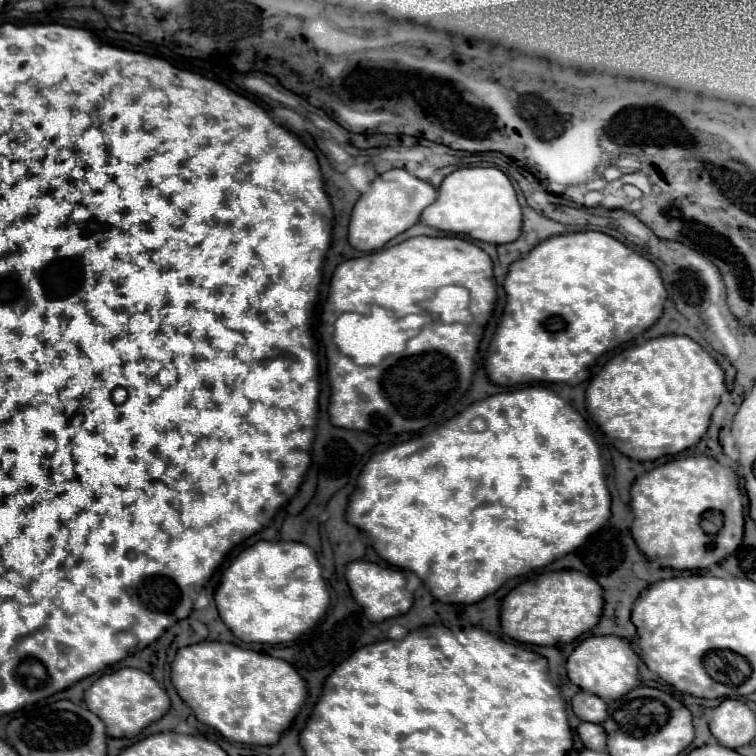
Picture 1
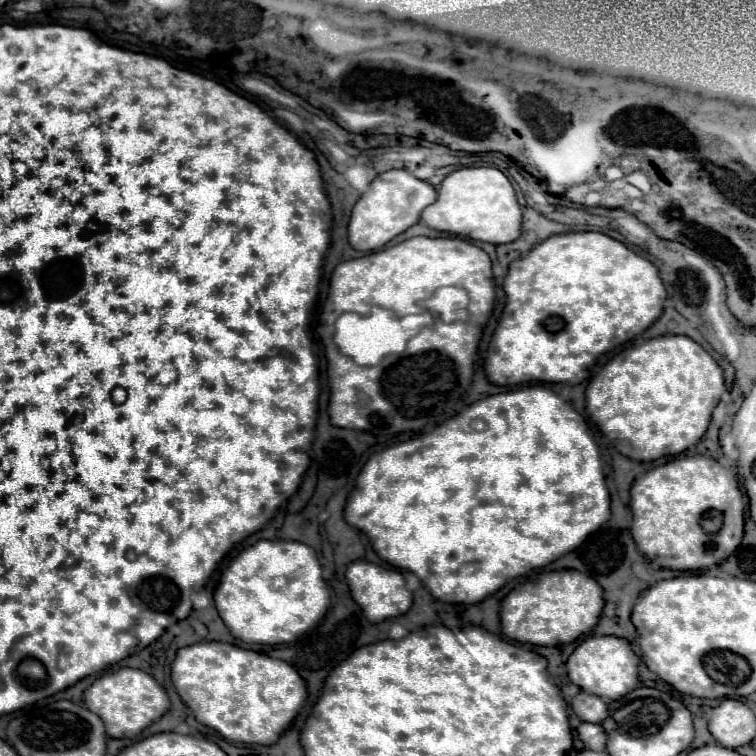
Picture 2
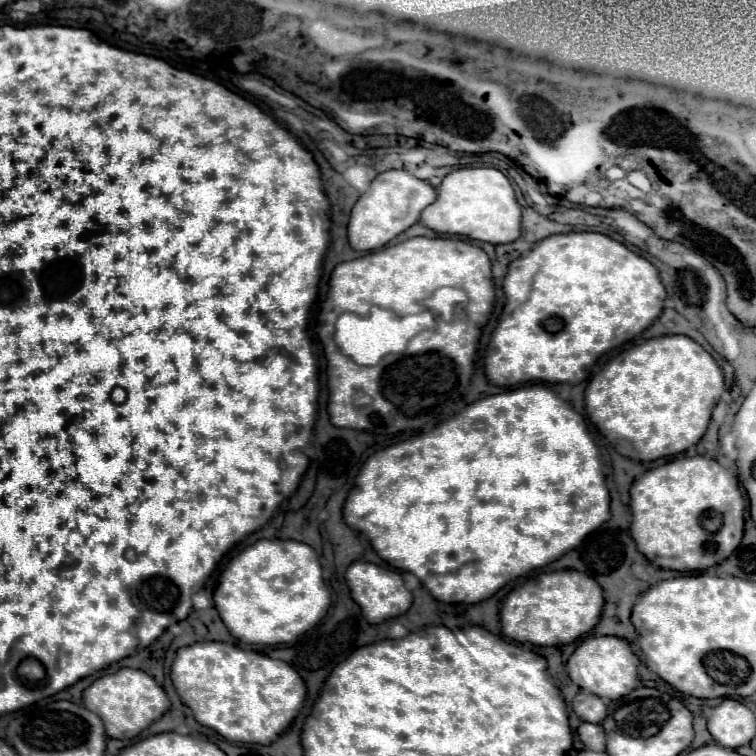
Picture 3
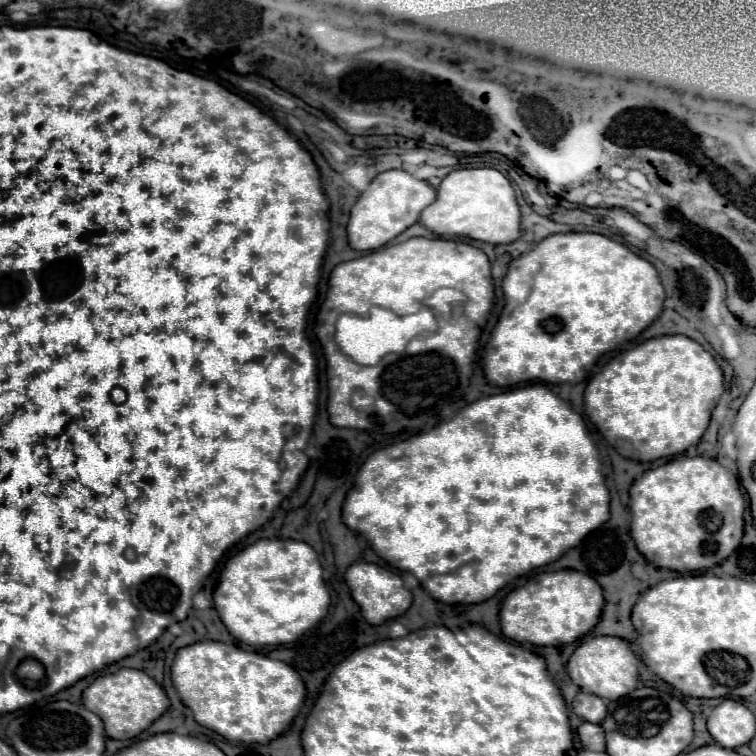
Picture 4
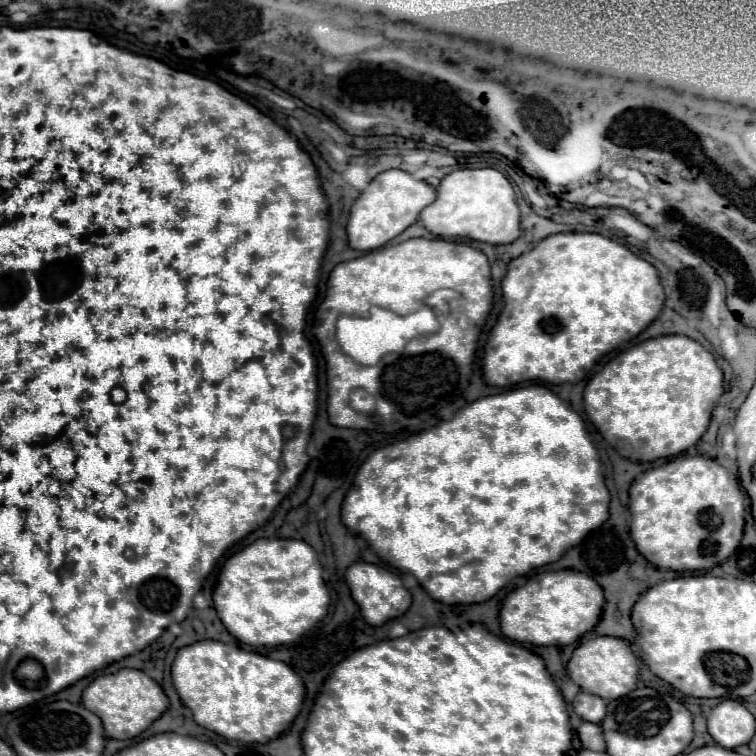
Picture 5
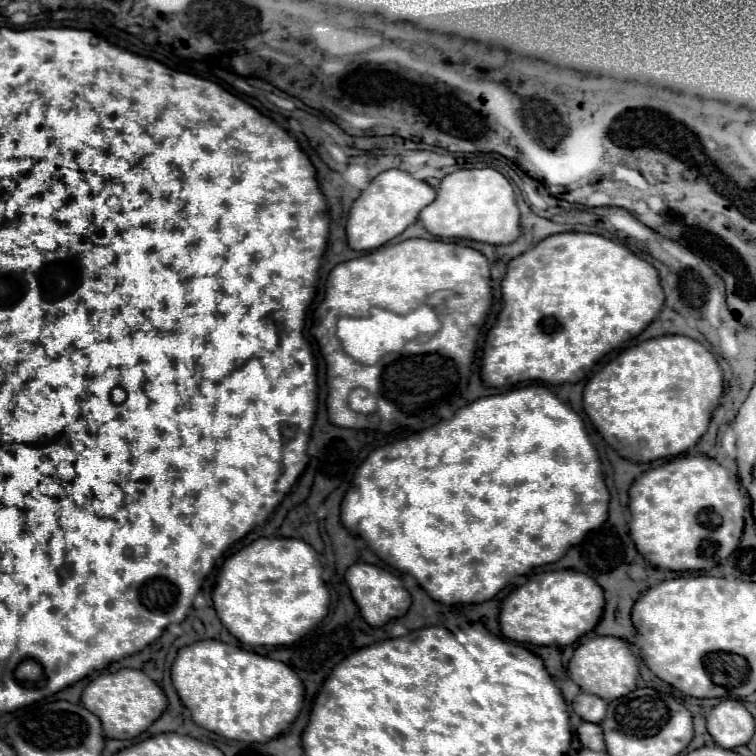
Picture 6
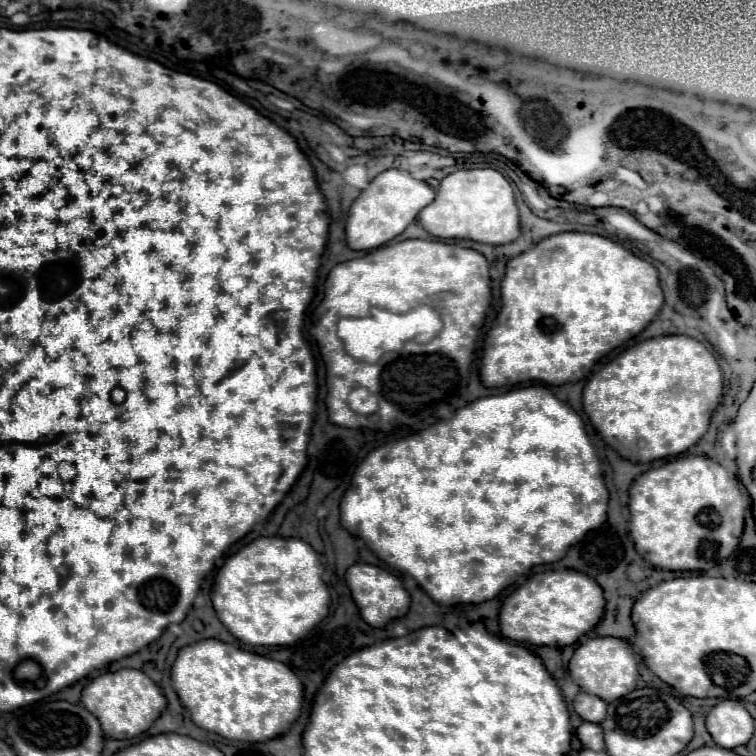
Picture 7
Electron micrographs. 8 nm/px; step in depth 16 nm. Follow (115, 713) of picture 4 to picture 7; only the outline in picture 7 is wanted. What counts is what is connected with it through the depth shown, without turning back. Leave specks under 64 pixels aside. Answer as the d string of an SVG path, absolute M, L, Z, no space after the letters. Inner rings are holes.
M122 668L118 672L106 672L96 676L82 690L82 704L100 720L106 738L130 740L146 732L152 726L152 722L162 714L168 702L160 686L156 686L142 670Z

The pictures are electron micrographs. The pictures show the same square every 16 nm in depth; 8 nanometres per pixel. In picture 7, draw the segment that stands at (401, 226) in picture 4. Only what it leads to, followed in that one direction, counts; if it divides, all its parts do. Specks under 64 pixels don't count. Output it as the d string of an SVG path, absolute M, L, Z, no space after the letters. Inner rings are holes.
M386 170L378 174L370 186L354 200L346 222L346 242L352 250L372 250L402 234L416 222L420 210L434 200L434 188L422 180L412 178L402 170Z

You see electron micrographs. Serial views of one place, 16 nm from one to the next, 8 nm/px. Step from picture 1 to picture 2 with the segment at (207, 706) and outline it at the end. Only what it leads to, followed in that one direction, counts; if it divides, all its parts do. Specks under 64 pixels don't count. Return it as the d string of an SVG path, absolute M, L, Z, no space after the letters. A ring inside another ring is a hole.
M198 642L180 648L172 662L172 684L178 690L184 704L190 706L200 724L214 728L230 742L244 742L244 744L268 746L278 742L282 732L296 718L306 698L306 682L288 662L224 642Z

